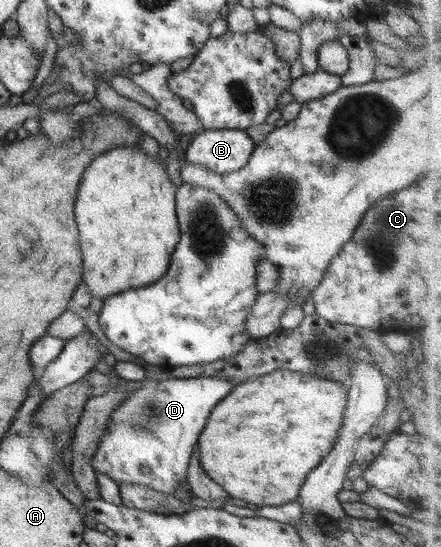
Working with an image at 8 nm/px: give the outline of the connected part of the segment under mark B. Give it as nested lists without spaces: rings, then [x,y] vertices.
[[[242,129],[203,130],[185,147],[184,156],[190,163],[226,174],[243,169],[256,145]]]

